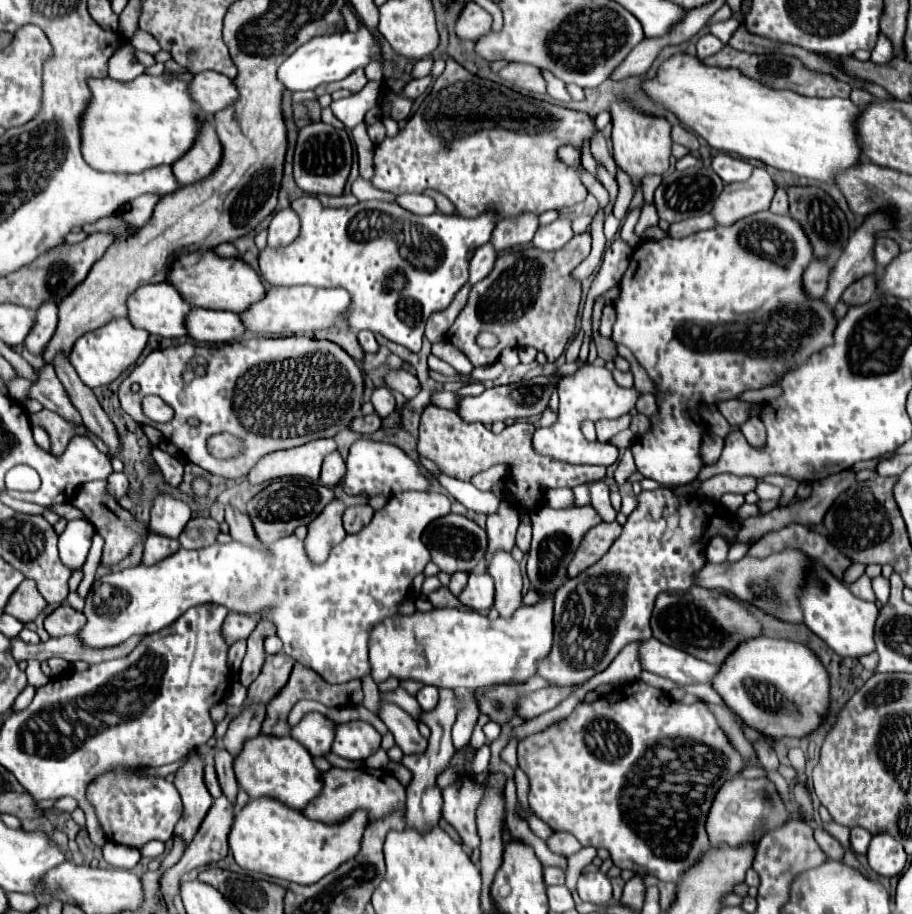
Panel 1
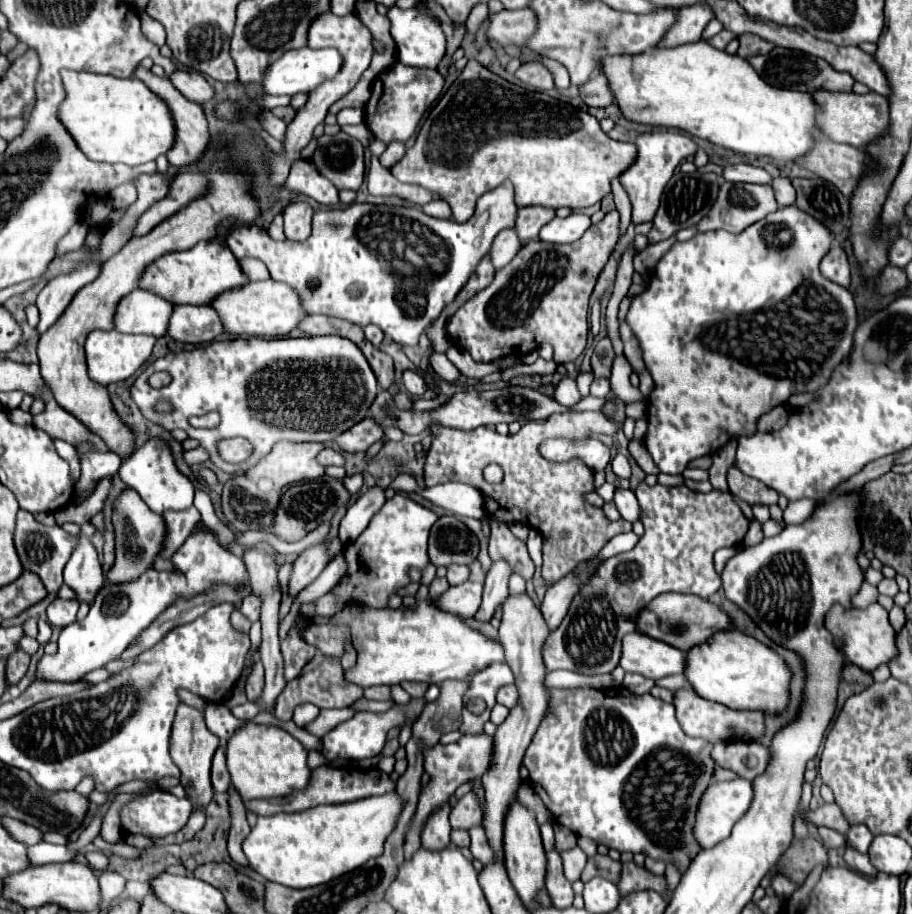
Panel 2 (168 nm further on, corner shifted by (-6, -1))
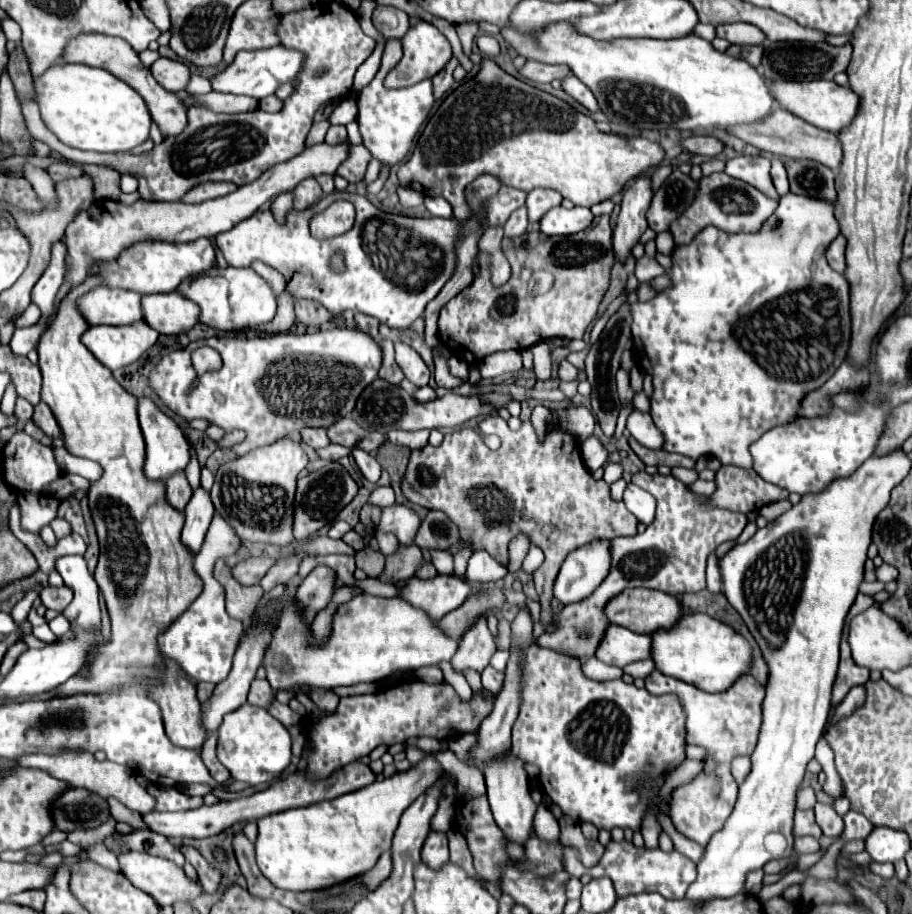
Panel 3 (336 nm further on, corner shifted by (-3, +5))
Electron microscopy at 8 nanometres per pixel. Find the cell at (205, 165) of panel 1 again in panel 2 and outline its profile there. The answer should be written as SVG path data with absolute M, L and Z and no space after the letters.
M135 67L133 77L143 81L155 95L159 95L159 99L163 99L171 111L171 119L175 121L175 141L173 141L171 151L167 151L169 163L175 167L189 167L191 163L199 163L203 157L203 151L209 143L209 123L207 123L207 117L203 113L203 107L183 99L183 95L179 95L179 91L175 91L175 87L171 85L171 81L167 77L157 77L149 69Z

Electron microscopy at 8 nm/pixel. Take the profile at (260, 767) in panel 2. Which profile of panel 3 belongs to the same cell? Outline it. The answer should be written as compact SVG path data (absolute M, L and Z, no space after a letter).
M246 703L224 717L218 729L218 759L226 765L232 779L236 781L248 783L252 787L276 781L292 759L290 733L266 709Z

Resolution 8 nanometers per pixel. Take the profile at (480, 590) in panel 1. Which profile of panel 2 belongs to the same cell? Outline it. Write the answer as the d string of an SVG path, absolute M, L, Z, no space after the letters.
M465 581L461 585L449 587L445 593L441 593L437 599L433 599L433 605L445 613L457 615L457 617L473 617L475 609L479 609L481 603L483 585Z

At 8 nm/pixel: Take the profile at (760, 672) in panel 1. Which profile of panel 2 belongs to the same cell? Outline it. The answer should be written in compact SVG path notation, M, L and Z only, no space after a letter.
M737 629L715 631L707 643L691 647L685 657L685 677L695 693L707 701L717 701L731 709L761 709L765 713L779 713L787 707L791 671L785 661L773 649Z

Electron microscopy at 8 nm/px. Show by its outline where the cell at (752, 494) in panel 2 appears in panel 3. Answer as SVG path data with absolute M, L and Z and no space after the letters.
M722 465L716 471L716 491L710 501L716 507L748 513L786 497L788 493L784 489L764 481L754 469Z

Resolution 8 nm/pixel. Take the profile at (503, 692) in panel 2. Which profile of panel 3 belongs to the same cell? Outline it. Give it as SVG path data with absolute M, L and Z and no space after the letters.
M486 667L482 671L482 685L486 691L490 691L492 695L498 695L500 689L504 687L504 673L494 671L492 667Z

